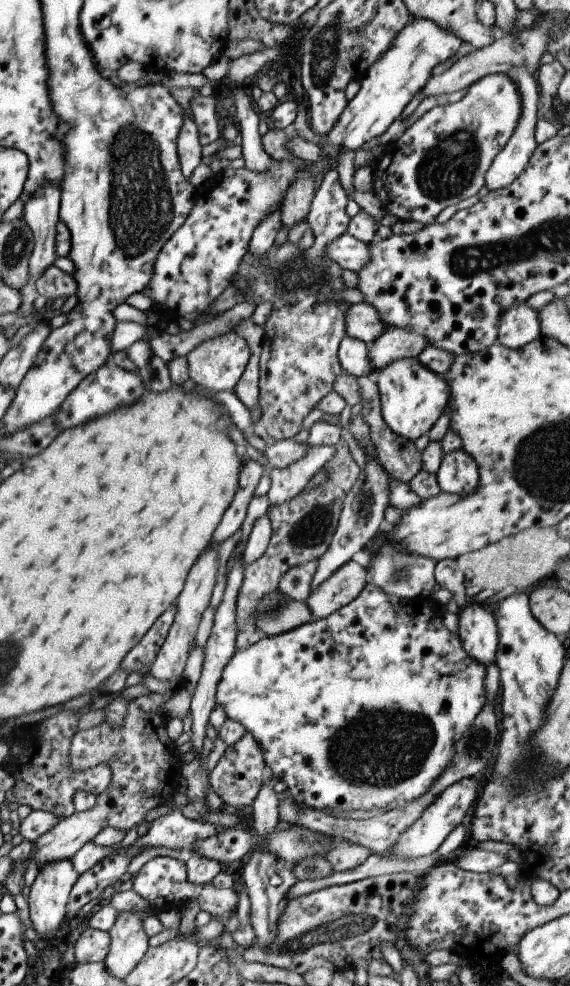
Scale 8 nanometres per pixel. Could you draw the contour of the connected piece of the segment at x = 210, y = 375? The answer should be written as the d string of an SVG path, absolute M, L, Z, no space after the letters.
M226 332L212 340L204 340L186 356L189 364L189 378L197 386L202 386L212 393L224 392L224 390L234 392L235 386L247 368L251 354L248 343L235 332Z

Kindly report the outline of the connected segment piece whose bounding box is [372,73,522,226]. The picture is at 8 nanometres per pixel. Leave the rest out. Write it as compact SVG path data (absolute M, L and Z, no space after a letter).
M505 73L486 74L466 89L464 98L431 108L407 128L398 140L385 145L374 171L373 193L382 200L386 212L394 214L400 221L416 221L424 226L436 223L438 214L446 206L484 193L486 171L516 132L520 116L522 100L510 76Z

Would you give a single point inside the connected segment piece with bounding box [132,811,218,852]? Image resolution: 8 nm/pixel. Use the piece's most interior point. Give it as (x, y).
(173, 830)

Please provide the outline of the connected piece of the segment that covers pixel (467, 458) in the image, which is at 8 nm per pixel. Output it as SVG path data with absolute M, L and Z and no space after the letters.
M462 448L443 454L437 480L442 492L458 496L468 496L482 484L476 461Z

